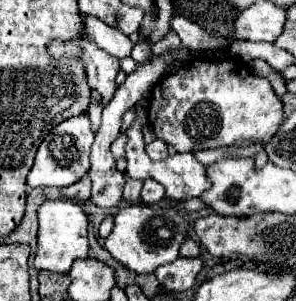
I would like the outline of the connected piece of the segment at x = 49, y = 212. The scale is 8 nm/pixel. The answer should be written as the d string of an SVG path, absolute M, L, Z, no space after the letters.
M67 199L45 201L39 209L39 233L37 233L37 253L35 253L35 269L51 271L51 273L69 273L71 263L75 259L89 257L87 243L87 215L83 213L79 203Z

